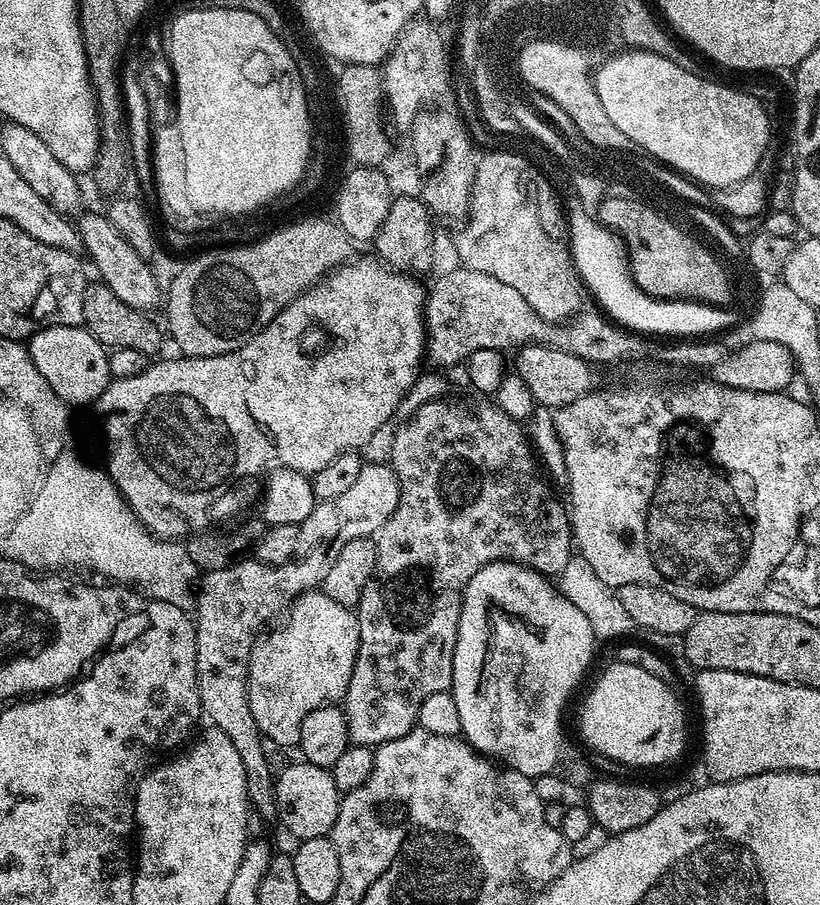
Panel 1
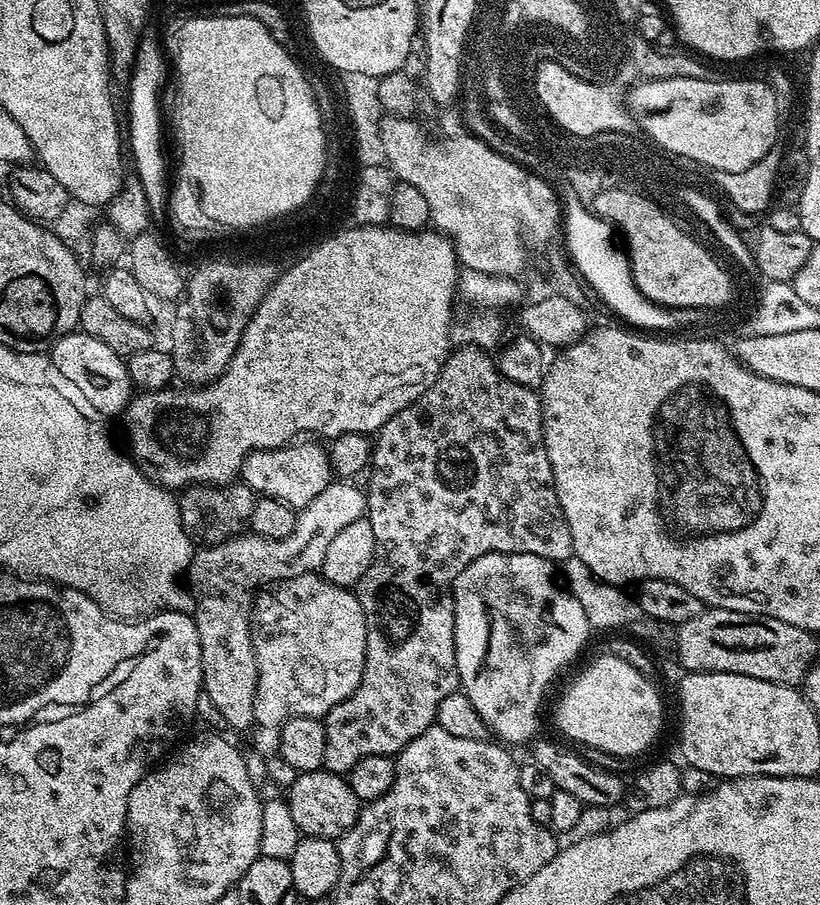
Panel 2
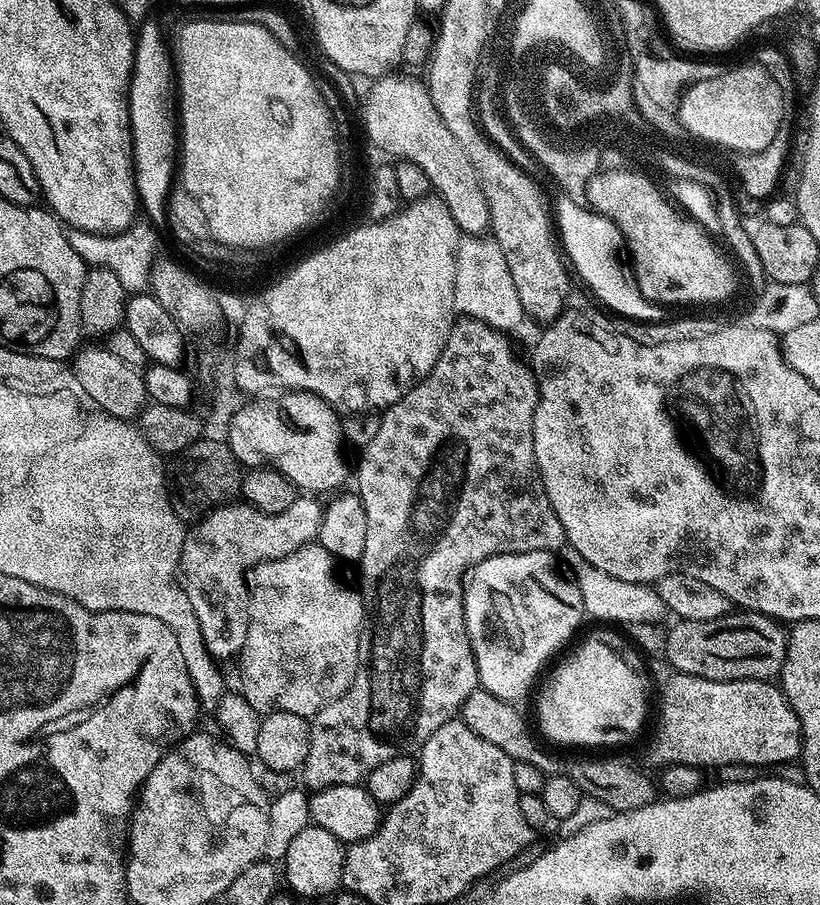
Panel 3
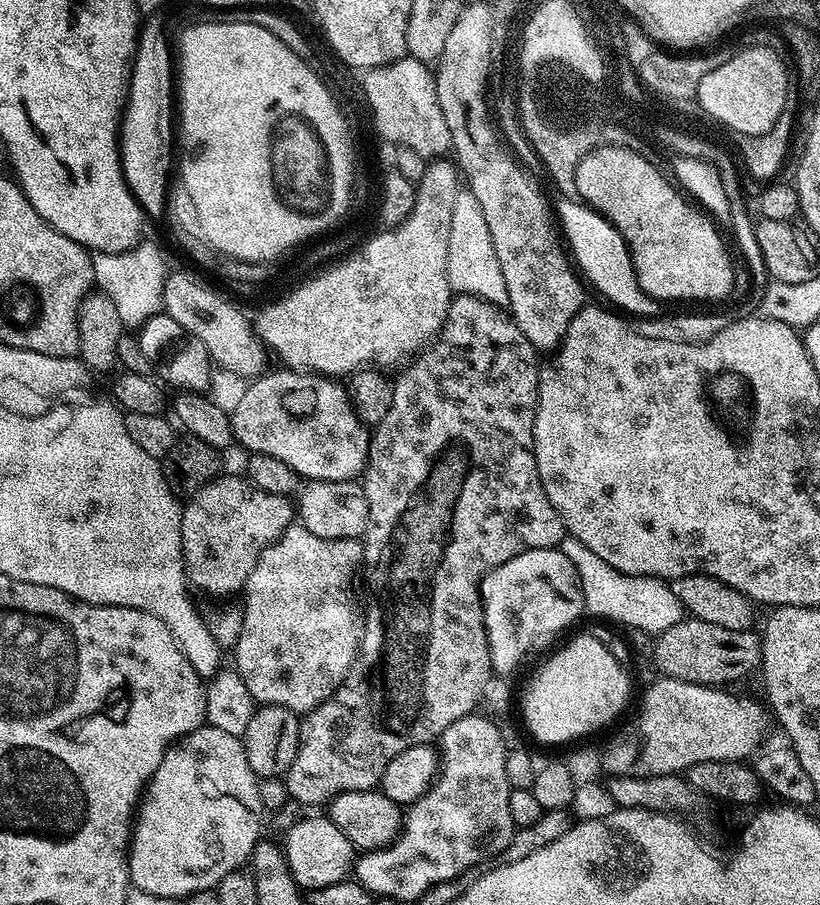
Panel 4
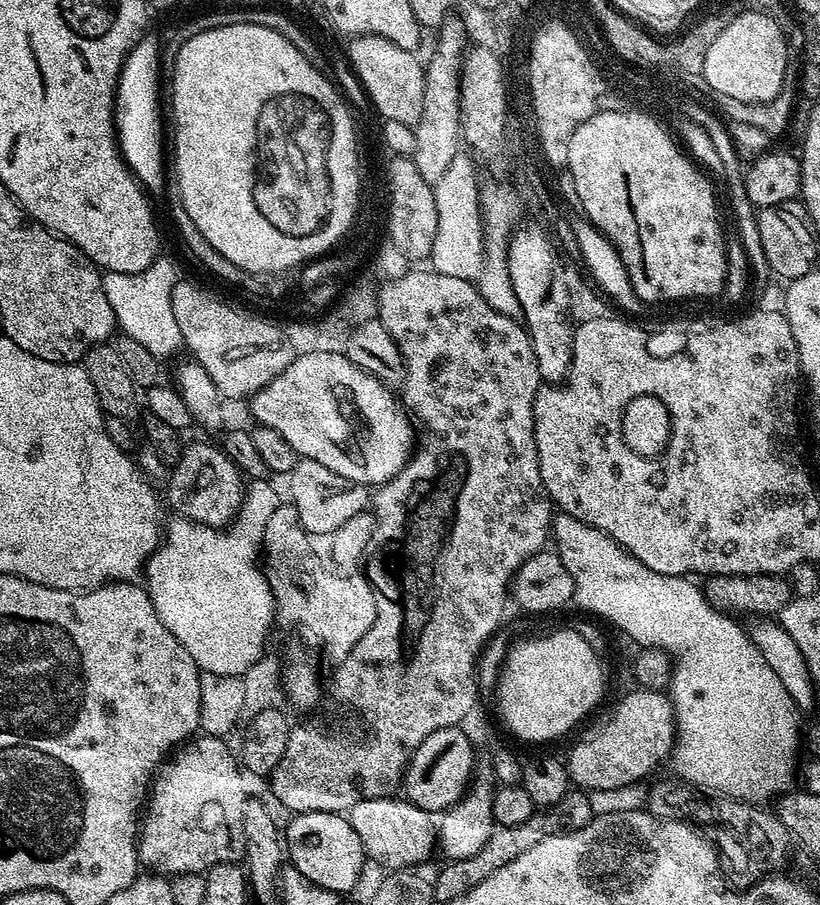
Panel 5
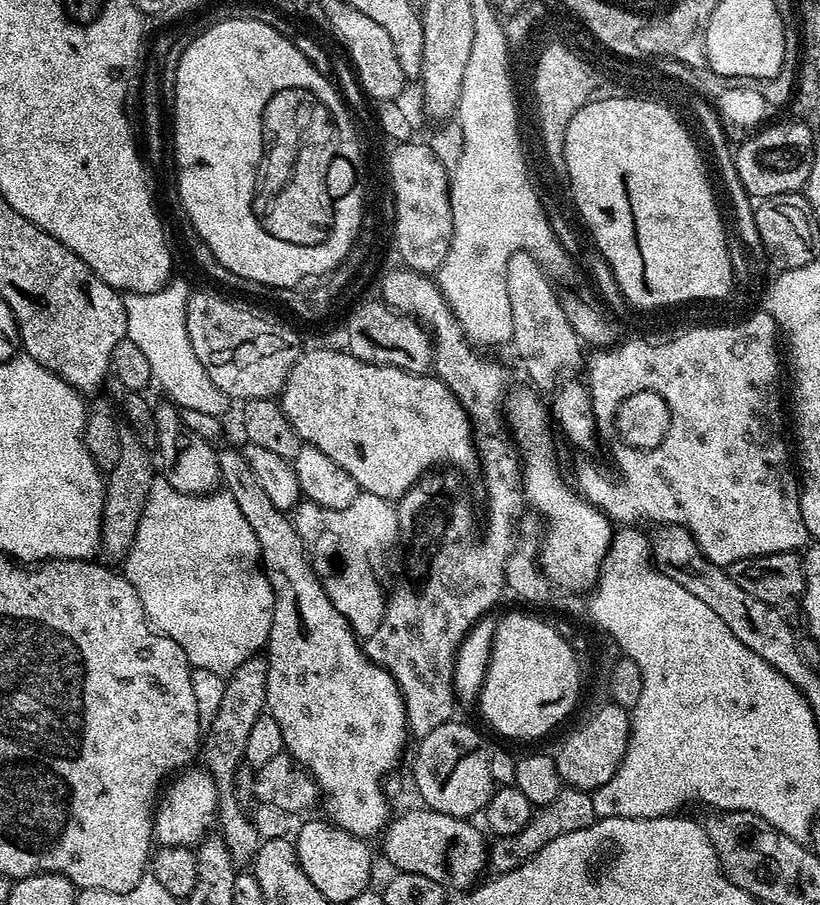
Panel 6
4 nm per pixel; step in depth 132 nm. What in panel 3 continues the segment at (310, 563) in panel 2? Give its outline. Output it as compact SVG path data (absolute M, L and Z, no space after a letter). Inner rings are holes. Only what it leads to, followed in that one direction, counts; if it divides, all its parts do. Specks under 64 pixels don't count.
M312 494L297 495L294 506L282 510L282 514L262 514L257 508L243 502L229 502L213 508L207 516L191 525L184 538L184 549L180 555L178 579L202 630L202 642L210 650L213 660L223 662L239 657L244 651L248 633L248 573L254 566L264 564L267 560L281 560L303 544L313 543L319 537L320 523L324 518L324 508L317 497Z

